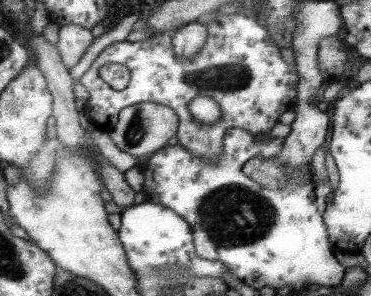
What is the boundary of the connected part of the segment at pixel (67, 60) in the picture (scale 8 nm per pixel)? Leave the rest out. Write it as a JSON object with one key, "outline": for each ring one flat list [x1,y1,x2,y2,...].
{"outline":[[63,25,59,28,59,41,57,48,62,57,62,62,67,69,71,69,83,57,94,39,89,28,75,25]]}

